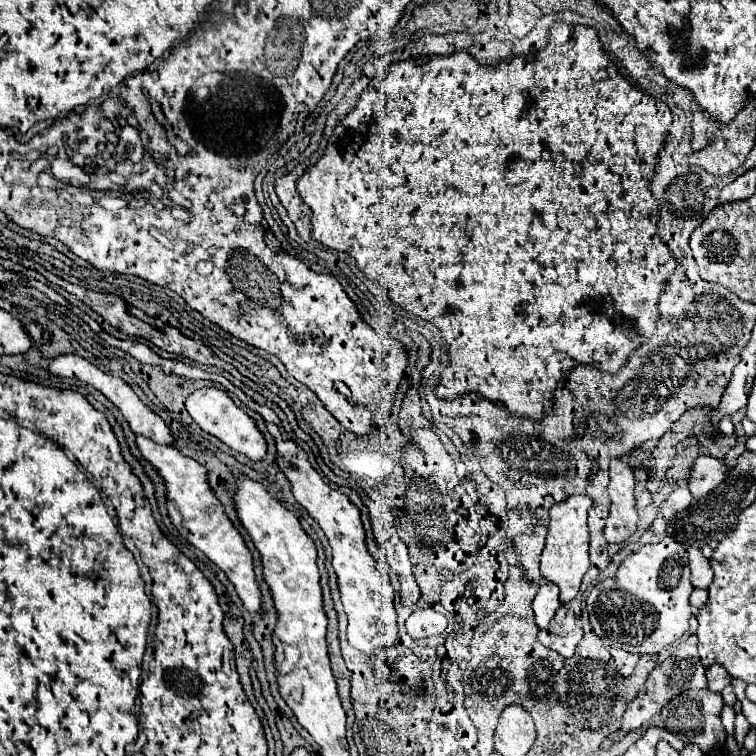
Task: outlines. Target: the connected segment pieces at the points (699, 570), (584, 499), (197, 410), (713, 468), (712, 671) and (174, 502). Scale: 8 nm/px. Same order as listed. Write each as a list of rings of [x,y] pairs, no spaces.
[[[689,548],[689,566],[691,566],[691,580],[695,582],[695,588],[709,588],[713,582],[713,568],[709,560],[703,556],[701,548]]]
[[[575,494],[551,506],[549,514],[549,534],[541,554],[541,574],[545,580],[559,586],[561,602],[569,602],[577,596],[583,576],[587,574],[589,562],[589,530],[587,530],[587,514],[593,500],[587,494]]]
[[[199,388],[185,400],[185,408],[189,416],[201,426],[201,430],[217,436],[235,452],[245,454],[251,460],[263,460],[267,456],[267,442],[257,428],[257,422],[247,416],[223,390],[217,388]]]
[[[697,456],[695,466],[691,470],[691,484],[689,490],[717,490],[729,476],[731,466],[725,458],[713,458],[713,456]]]
[[[713,664],[709,670],[707,670],[707,688],[711,692],[721,692],[729,682],[731,682],[731,676],[727,674],[727,670],[719,664]]]
[[[137,436],[137,446],[141,454],[157,468],[157,472],[165,478],[167,484],[167,510],[171,516],[171,522],[179,530],[181,536],[185,536],[195,548],[199,548],[213,564],[217,564],[227,578],[233,582],[243,606],[255,614],[263,614],[263,600],[261,600],[261,590],[259,584],[255,582],[255,572],[253,572],[253,556],[239,534],[239,530],[233,526],[233,522],[227,518],[223,504],[215,496],[215,490],[209,486],[209,476],[207,468],[199,462],[195,462],[189,456],[183,456],[177,448],[173,446],[161,446],[151,442],[149,438]]]

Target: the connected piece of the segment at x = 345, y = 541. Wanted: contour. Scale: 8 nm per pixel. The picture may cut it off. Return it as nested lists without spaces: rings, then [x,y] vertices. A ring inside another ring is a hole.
[[[91,319],[91,323],[86,323],[109,344],[109,346],[117,346],[119,350],[125,350],[127,354],[131,354],[133,358],[137,358],[139,362],[143,364],[157,364],[161,366],[167,374],[175,374],[175,376],[185,376],[189,380],[213,380],[213,382],[219,382],[221,386],[229,388],[229,392],[233,392],[243,404],[247,404],[249,408],[257,410],[265,422],[267,422],[267,430],[275,436],[277,440],[277,454],[279,454],[279,468],[285,472],[287,480],[291,482],[291,490],[293,490],[293,496],[295,500],[317,520],[317,524],[323,528],[325,536],[329,538],[329,544],[333,548],[333,570],[337,572],[337,582],[339,582],[339,594],[341,594],[341,602],[343,602],[343,608],[347,612],[347,618],[349,618],[349,626],[347,626],[347,638],[349,638],[349,644],[353,648],[357,648],[359,652],[367,654],[367,656],[373,656],[377,650],[383,650],[383,648],[389,648],[395,638],[397,638],[397,612],[395,612],[395,606],[393,606],[393,598],[395,598],[395,590],[391,586],[391,580],[387,574],[383,574],[379,568],[377,568],[377,562],[373,560],[373,556],[367,552],[367,546],[365,546],[365,534],[355,534],[355,504],[345,496],[341,494],[339,490],[331,488],[329,484],[325,484],[321,480],[321,476],[317,474],[317,470],[309,464],[307,460],[307,454],[303,452],[303,448],[299,444],[283,444],[289,440],[285,428],[281,426],[281,420],[277,418],[277,414],[267,408],[267,406],[261,406],[257,404],[255,400],[251,400],[245,392],[241,392],[237,386],[233,386],[227,378],[219,376],[219,374],[209,374],[205,370],[199,370],[199,368],[193,368],[181,360],[169,360],[169,358],[161,358],[157,356],[147,344],[143,342],[137,342],[137,340],[117,340],[109,334],[103,332],[96,322]]]

